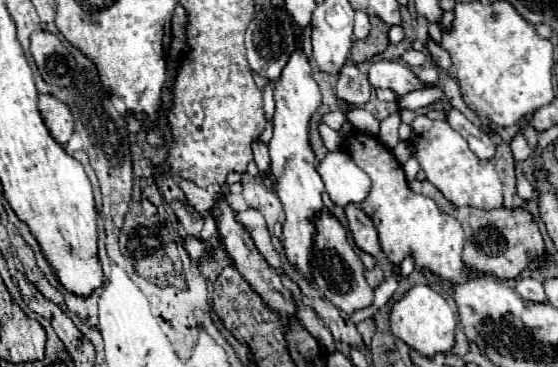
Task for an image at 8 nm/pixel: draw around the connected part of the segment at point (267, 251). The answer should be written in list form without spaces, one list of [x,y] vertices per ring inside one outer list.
[[[247,208],[243,212],[237,212],[237,222],[241,222],[245,226],[245,230],[249,230],[257,250],[265,256],[265,260],[279,272],[283,274],[283,268],[281,268],[281,258],[279,254],[275,252],[275,248],[271,246],[271,238],[269,238],[269,230],[267,230],[267,224],[265,224],[265,218],[259,210],[253,210],[253,208]]]

